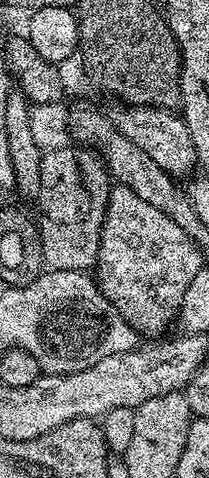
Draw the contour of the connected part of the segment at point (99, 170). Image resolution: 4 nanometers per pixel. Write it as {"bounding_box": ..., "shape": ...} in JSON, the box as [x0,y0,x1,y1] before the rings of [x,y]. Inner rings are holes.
{"bounding_box":[38,145,110,273],"shape":[[[69,145],[57,151],[43,152],[40,161],[42,185],[38,196],[38,204],[40,203],[40,219],[38,215],[40,244],[44,254],[45,268],[53,271],[83,271],[88,273],[95,268],[96,258],[100,252],[100,230],[104,224],[104,214],[108,208],[110,176],[107,166],[91,150],[75,151],[74,148],[75,146]]]}

